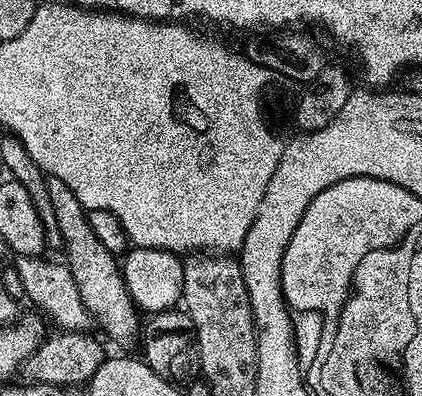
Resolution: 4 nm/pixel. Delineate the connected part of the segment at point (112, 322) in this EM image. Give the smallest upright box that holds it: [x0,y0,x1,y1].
[46,177,140,345]

